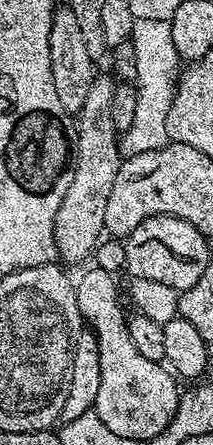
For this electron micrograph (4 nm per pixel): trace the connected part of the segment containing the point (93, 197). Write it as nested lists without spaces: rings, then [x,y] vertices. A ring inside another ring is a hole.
[[[112,74],[94,78],[91,90],[87,92],[87,97],[83,101],[83,109],[75,116],[75,154],[73,157],[73,176],[71,185],[67,185],[67,193],[59,205],[59,213],[55,213],[53,222],[53,236],[57,246],[57,259],[62,264],[81,263],[94,254],[94,251],[103,239],[105,222],[103,212],[107,210],[107,196],[115,186],[115,177],[121,168],[121,144],[119,142],[119,132],[115,129],[115,120],[111,117],[111,97],[115,97],[117,83]]]

